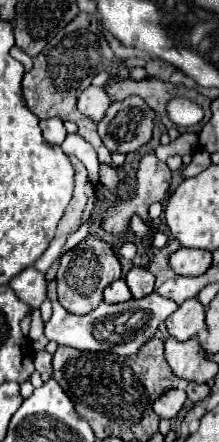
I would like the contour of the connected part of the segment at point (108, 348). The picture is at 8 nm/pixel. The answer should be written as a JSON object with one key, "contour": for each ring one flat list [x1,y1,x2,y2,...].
{"contour":[[50,283,48,289,50,289,54,313,52,313,50,321,46,323,46,337,50,341,56,341,58,345,76,347,80,351,106,351,106,353,116,353,116,355,134,355,148,339,152,339,158,325,162,321,166,321,166,317,170,317,178,307,172,299,152,293,142,299,130,299,130,301,118,303,118,305,108,305,102,301,98,305,98,309,80,317,80,315,68,313,58,303,57,288,54,283]]}

